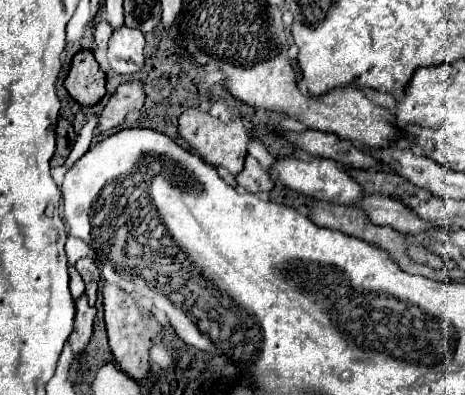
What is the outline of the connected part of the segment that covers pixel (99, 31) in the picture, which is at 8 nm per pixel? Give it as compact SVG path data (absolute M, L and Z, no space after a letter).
M108 21L94 23L94 43L98 49L106 49L110 37L112 37L112 27L108 25Z

